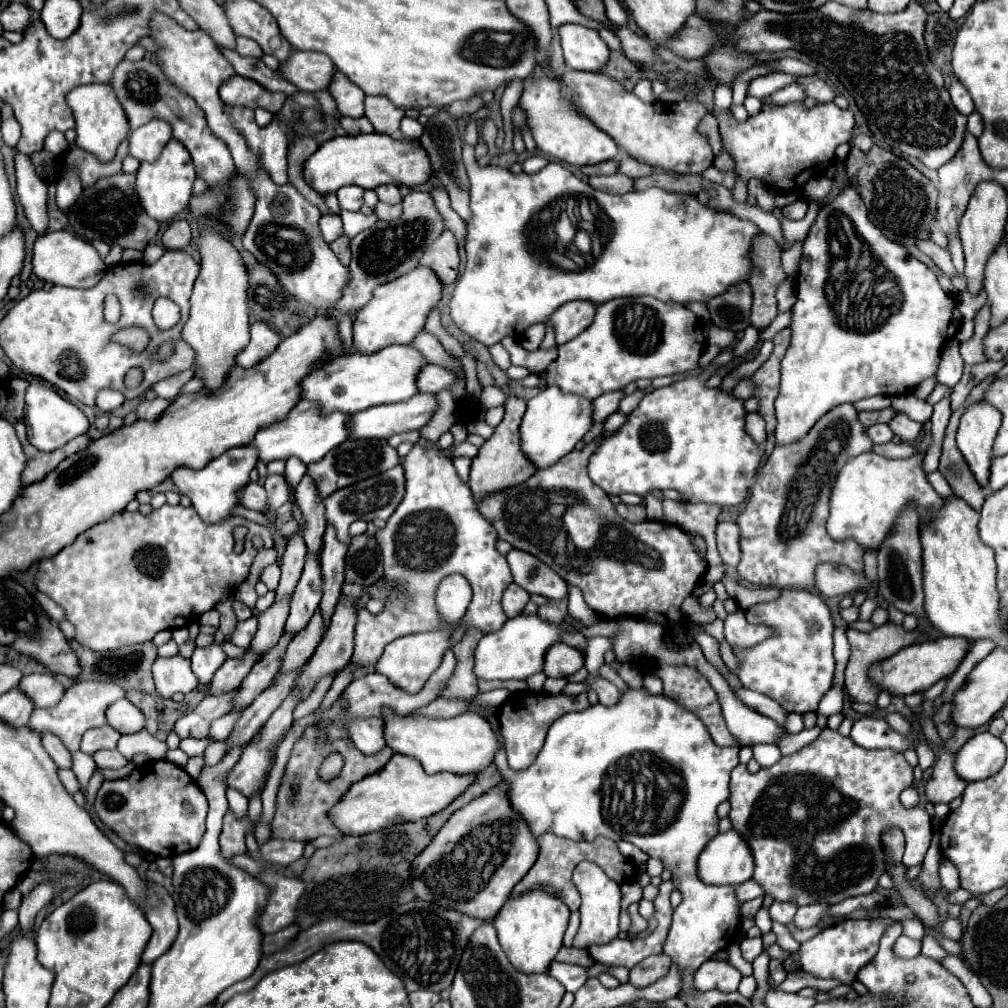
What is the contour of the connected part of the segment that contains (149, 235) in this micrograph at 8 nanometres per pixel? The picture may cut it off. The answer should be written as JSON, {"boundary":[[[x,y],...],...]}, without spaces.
{"boundary":[[[124,172],[116,176],[100,178],[96,184],[84,188],[80,198],[66,212],[66,218],[72,230],[84,240],[98,238],[98,240],[106,240],[110,246],[120,244],[122,248],[136,248],[136,250],[144,250],[160,228],[160,224],[144,212],[134,192],[134,176]]]}

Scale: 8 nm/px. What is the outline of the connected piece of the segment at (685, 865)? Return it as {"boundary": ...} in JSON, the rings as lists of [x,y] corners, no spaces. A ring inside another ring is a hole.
{"boundary":[[[646,688],[642,690],[628,690],[622,694],[620,698],[620,704],[608,708],[608,706],[602,706],[602,704],[594,704],[582,712],[572,712],[572,714],[564,714],[562,718],[558,718],[550,730],[548,730],[548,736],[546,736],[546,742],[538,754],[538,758],[532,762],[532,766],[524,768],[524,770],[512,770],[506,762],[506,754],[504,754],[504,748],[498,750],[496,758],[494,758],[494,764],[502,776],[502,784],[506,786],[506,796],[508,796],[508,802],[510,806],[516,810],[516,814],[528,824],[532,836],[542,836],[546,832],[552,832],[556,836],[564,836],[564,838],[570,838],[570,840],[594,840],[596,836],[610,836],[612,840],[626,840],[626,842],[632,842],[634,846],[638,846],[642,852],[646,852],[650,858],[658,858],[662,860],[662,864],[672,872],[672,882],[676,886],[676,890],[682,894],[682,902],[678,908],[674,908],[674,916],[672,916],[672,926],[670,926],[670,932],[668,932],[668,938],[666,938],[666,944],[664,944],[664,952],[672,958],[672,964],[678,966],[680,974],[682,974],[682,992],[690,994],[694,990],[694,972],[700,968],[702,962],[710,960],[718,950],[726,950],[732,942],[736,942],[738,934],[740,934],[740,924],[742,924],[742,914],[740,914],[740,902],[734,894],[734,886],[712,886],[712,884],[704,884],[698,876],[698,856],[700,852],[704,850],[704,846],[718,834],[718,814],[716,814],[716,808],[720,802],[724,802],[728,798],[728,782],[730,782],[730,772],[738,766],[738,746],[730,746],[730,748],[722,748],[718,744],[712,742],[712,738],[708,736],[708,730],[704,728],[702,720],[698,716],[694,716],[692,712],[680,708],[674,700],[668,700],[666,696],[652,696]],[[644,788],[644,794],[642,794],[642,804],[638,804],[640,800],[640,792]]]}

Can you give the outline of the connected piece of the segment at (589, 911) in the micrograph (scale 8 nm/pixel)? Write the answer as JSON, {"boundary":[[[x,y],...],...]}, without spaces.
{"boundary":[[[582,862],[576,866],[574,876],[572,876],[576,888],[580,890],[582,904],[580,904],[580,930],[574,938],[574,948],[586,950],[588,944],[604,944],[620,934],[618,928],[618,918],[620,918],[620,886],[612,878],[604,874],[596,864],[592,862]]]}

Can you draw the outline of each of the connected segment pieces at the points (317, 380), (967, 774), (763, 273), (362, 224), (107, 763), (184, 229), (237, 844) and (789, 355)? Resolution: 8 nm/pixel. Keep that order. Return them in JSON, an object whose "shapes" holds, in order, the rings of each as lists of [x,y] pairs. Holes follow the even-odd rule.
{"shapes":[[[[386,346],[376,354],[344,354],[330,362],[318,364],[300,380],[300,398],[314,402],[322,416],[332,412],[356,414],[378,404],[408,400],[418,392],[416,372],[424,366],[424,358],[412,346]]],[[[980,732],[954,754],[954,772],[964,782],[976,782],[996,774],[1004,766],[1004,760],[1004,742],[990,732]]],[[[758,234],[754,238],[754,268],[748,280],[754,292],[750,322],[760,330],[770,326],[770,322],[776,318],[776,290],[788,278],[782,270],[780,254],[782,250],[778,248],[778,242],[772,236]]],[[[340,212],[340,218],[344,222],[344,236],[352,238],[356,236],[360,230],[366,230],[370,228],[374,222],[376,222],[376,216],[364,216],[362,212]]],[[[100,750],[94,754],[94,760],[98,768],[122,768],[128,764],[128,760],[118,750]]],[[[176,220],[176,222],[172,222],[168,228],[166,228],[166,232],[164,232],[164,236],[162,236],[162,242],[164,242],[164,246],[166,248],[174,248],[174,250],[182,250],[188,242],[190,242],[190,226],[188,226],[188,222],[186,220]]],[[[228,810],[224,816],[224,828],[220,834],[220,854],[224,860],[232,860],[238,854],[244,854],[246,844],[244,844],[244,836],[246,832],[252,828],[252,822],[246,820],[236,820],[236,816]]],[[[852,186],[842,188],[838,196],[820,208],[802,246],[796,284],[798,300],[792,308],[792,338],[782,360],[782,384],[776,398],[776,444],[800,440],[800,436],[836,404],[914,390],[924,378],[936,372],[944,342],[954,338],[962,324],[956,300],[940,288],[934,272],[916,260],[904,246],[888,240],[868,220],[864,202]],[[834,258],[846,258],[846,268],[836,268],[836,274],[830,274]]]]}

